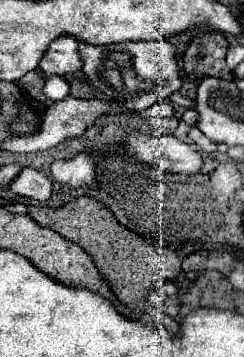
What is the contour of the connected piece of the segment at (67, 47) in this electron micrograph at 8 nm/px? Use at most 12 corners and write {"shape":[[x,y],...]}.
{"shape":[[71,36],[51,42],[39,62],[45,78],[81,70]]}

